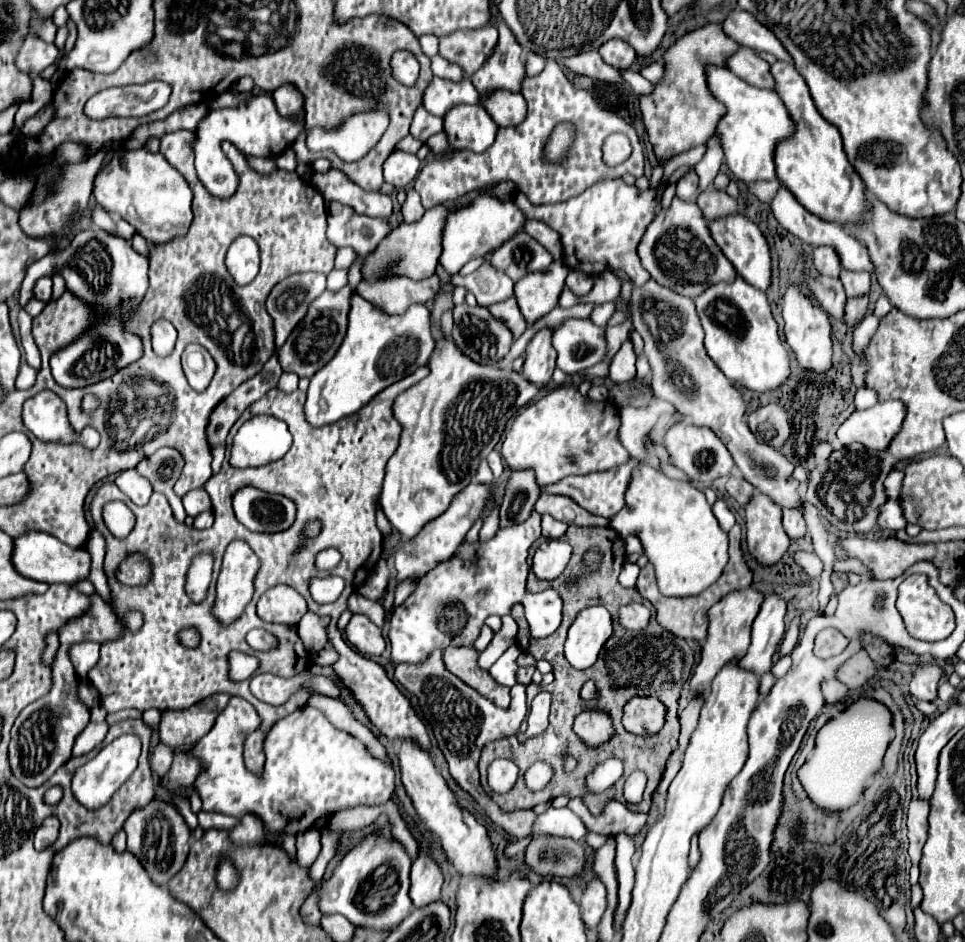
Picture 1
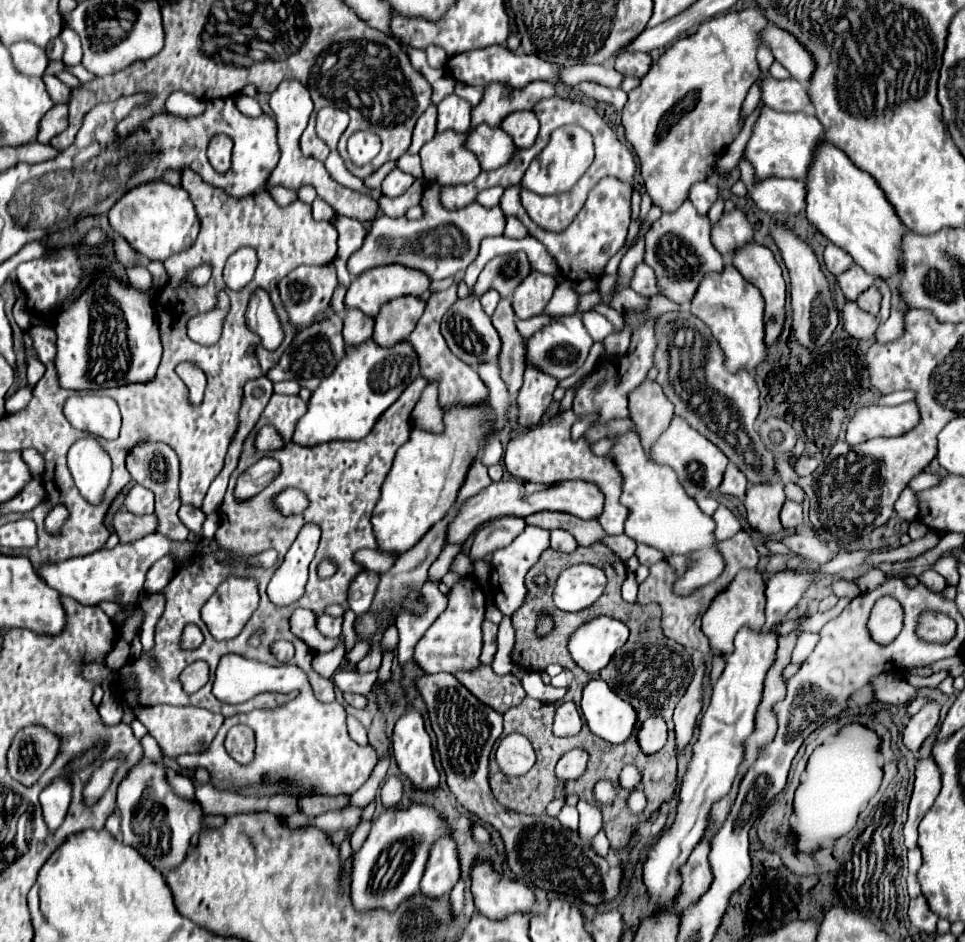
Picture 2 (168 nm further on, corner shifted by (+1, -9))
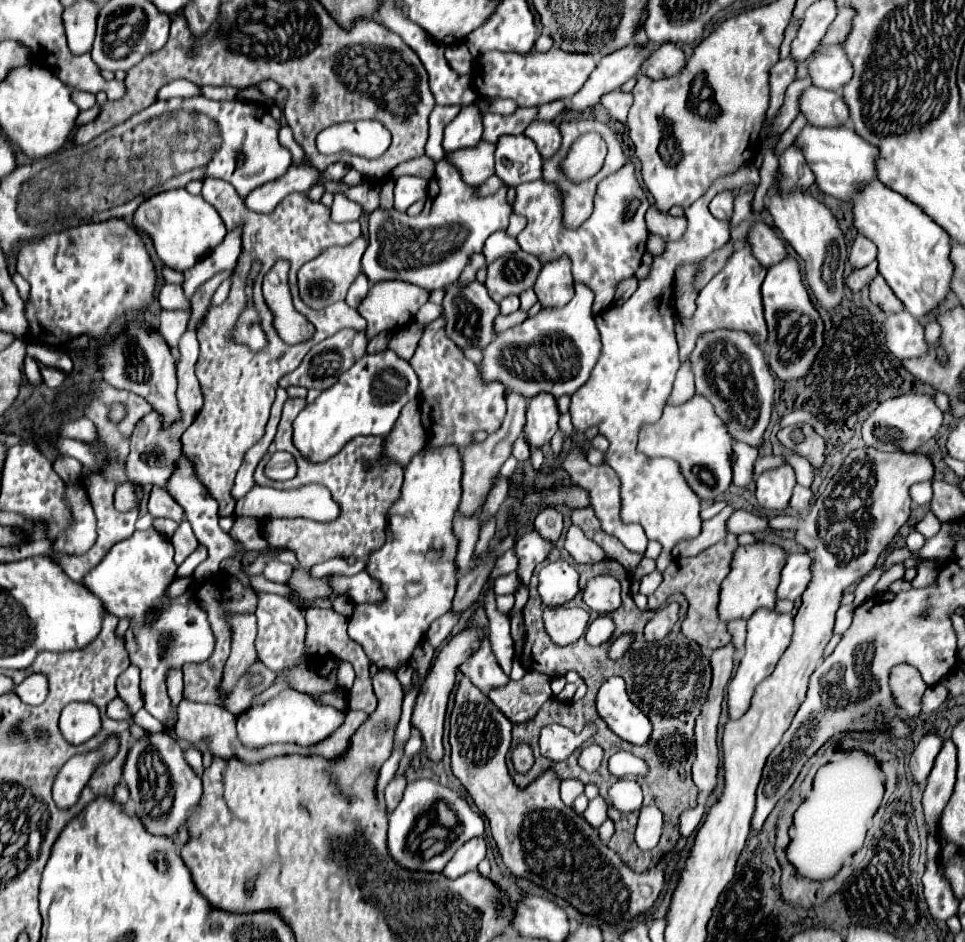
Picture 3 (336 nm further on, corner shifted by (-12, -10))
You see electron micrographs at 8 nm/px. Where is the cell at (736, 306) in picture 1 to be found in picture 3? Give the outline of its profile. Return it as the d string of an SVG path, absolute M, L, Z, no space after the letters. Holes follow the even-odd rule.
M745 242L739 246L727 260L725 268L701 290L697 298L697 310L691 318L679 318L677 322L677 342L679 342L680 362L689 356L689 352L695 348L697 334L717 328L733 328L743 330L753 336L759 336L759 344L765 342L765 318L763 318L763 300L761 300L761 284L765 280L767 270L759 264L759 260L751 254L751 246Z

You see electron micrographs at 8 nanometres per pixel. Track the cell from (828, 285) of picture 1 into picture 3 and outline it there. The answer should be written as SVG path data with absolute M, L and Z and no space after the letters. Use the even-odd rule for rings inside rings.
M905 310L887 316L885 336L887 336L887 348L901 360L921 358L929 354L929 344L923 336L923 324L919 324Z

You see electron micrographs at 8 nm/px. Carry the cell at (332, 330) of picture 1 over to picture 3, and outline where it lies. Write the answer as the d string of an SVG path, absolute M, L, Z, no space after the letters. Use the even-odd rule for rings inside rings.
M351 328L347 330L341 330L329 338L325 338L323 342L319 342L317 346L313 346L307 356L303 358L301 366L297 370L293 370L291 374L283 376L279 386L281 388L289 388L289 386L303 386L303 388L317 388L317 390L325 390L329 386L333 386L337 382L337 378L349 370L363 354L365 354L365 348L367 348L367 340L365 340L365 334L363 332L353 332Z

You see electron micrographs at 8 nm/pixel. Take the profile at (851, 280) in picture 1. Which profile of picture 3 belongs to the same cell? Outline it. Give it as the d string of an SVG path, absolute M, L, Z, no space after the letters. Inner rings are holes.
M877 262L861 268L861 270L853 270L849 276L845 276L845 286L851 292L859 292L861 288L865 288L869 284L869 280L873 280L873 276L877 274Z

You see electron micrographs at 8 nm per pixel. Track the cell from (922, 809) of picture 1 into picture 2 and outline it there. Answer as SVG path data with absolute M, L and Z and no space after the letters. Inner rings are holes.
M928 757L928 759L918 761L914 793L912 793L910 807L908 807L908 821L904 825L904 843L908 849L916 847L918 823L934 805L938 793L940 793L940 771L938 771L934 759Z

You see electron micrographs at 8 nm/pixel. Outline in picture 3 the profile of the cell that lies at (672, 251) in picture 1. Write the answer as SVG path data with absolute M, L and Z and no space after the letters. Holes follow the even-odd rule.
M649 206L647 228L651 234L669 242L669 240L679 240L683 236L683 232L687 228L687 220L671 216L671 214L663 214L655 206Z

